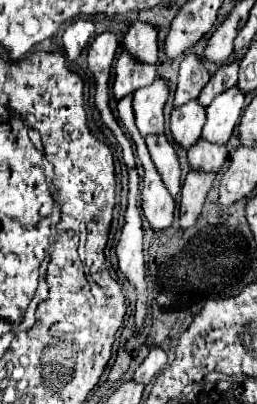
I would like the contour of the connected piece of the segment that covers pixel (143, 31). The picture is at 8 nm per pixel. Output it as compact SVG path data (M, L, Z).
M135 21L125 39L125 49L133 55L133 59L137 59L139 63L157 63L157 55L159 55L159 45L157 45L157 29L153 25L147 23L139 23Z

